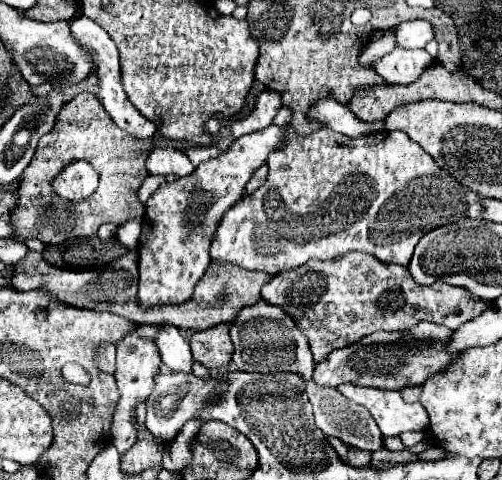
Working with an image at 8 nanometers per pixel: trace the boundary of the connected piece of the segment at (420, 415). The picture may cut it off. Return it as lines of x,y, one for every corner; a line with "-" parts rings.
340,384
338,390
352,402
364,406
374,416
384,436
398,436
406,430
428,430
428,416
422,404
406,404
400,392
384,392
354,384

